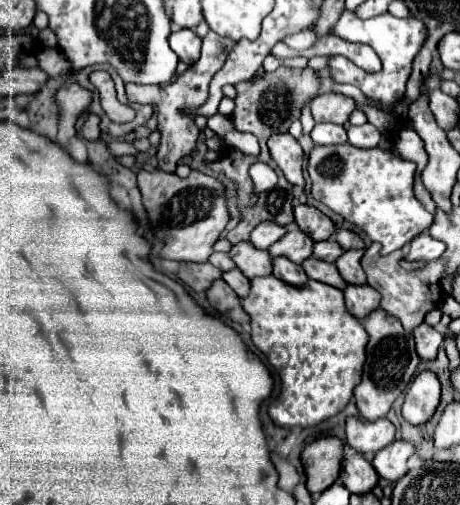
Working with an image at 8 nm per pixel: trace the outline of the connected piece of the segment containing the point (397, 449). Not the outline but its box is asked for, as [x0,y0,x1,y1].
[373,440,415,482]

